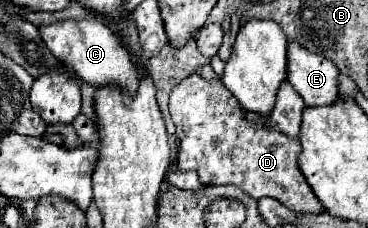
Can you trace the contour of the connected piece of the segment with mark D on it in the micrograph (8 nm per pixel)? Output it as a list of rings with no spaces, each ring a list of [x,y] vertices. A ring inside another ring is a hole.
[[[191,74],[185,78],[179,86],[173,88],[171,100],[169,100],[169,112],[177,128],[179,138],[179,170],[197,170],[203,184],[211,186],[239,186],[243,192],[251,194],[251,198],[275,198],[283,206],[291,208],[293,212],[323,212],[323,206],[311,192],[309,184],[305,182],[305,176],[301,174],[297,166],[297,158],[301,154],[299,140],[287,138],[285,134],[279,134],[275,130],[265,130],[261,124],[249,124],[245,120],[245,112],[235,102],[235,96],[221,84],[211,84],[203,80],[199,74]]]

